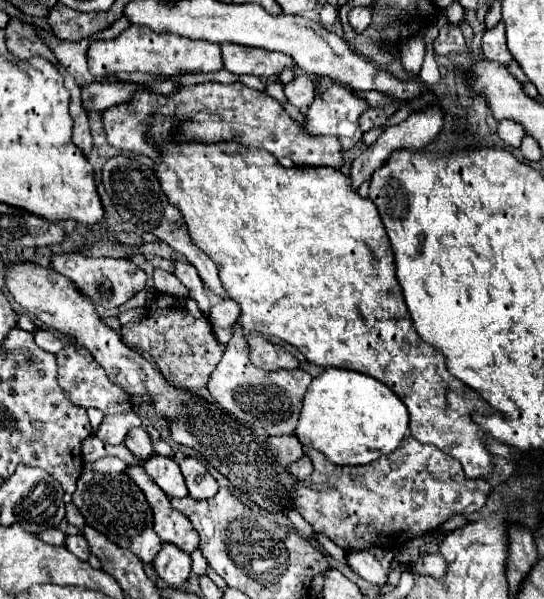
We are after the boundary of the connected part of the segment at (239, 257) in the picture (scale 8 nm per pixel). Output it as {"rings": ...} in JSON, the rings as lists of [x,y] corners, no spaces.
{"rings":[[[156,116],[152,120],[152,130],[148,130],[148,136],[154,142],[160,142],[164,154],[160,156],[160,162],[156,164],[156,172],[162,184],[164,194],[168,196],[168,200],[172,204],[176,204],[188,224],[190,230],[190,238],[192,242],[206,254],[210,256],[210,260],[218,266],[220,270],[220,280],[224,290],[228,292],[228,296],[232,300],[236,300],[240,304],[240,318],[236,322],[236,326],[240,326],[242,330],[256,330],[258,334],[270,334],[276,336],[292,346],[296,346],[308,362],[318,364],[318,366],[334,366],[334,368],[348,368],[348,370],[356,370],[356,372],[364,372],[366,376],[372,376],[376,380],[380,380],[382,384],[386,384],[408,408],[410,412],[410,434],[422,442],[422,444],[434,444],[436,448],[440,448],[442,452],[446,452],[448,456],[456,458],[462,464],[462,470],[466,474],[466,478],[474,480],[474,478],[484,478],[492,472],[494,464],[492,464],[492,456],[486,450],[486,438],[488,434],[472,420],[472,414],[492,414],[494,410],[488,408],[488,404],[484,402],[484,398],[480,398],[480,394],[476,394],[474,390],[466,390],[464,384],[460,384],[448,370],[444,364],[444,356],[434,350],[432,346],[428,346],[412,328],[412,320],[410,314],[406,310],[406,304],[402,300],[402,290],[400,284],[396,280],[396,270],[394,270],[394,254],[388,242],[388,236],[384,234],[384,226],[380,222],[380,216],[376,214],[376,206],[372,206],[372,202],[368,202],[368,198],[360,198],[352,188],[348,178],[336,170],[330,168],[328,172],[318,172],[318,170],[302,170],[302,168],[282,168],[278,164],[276,158],[272,158],[272,154],[268,154],[266,150],[244,150],[242,146],[236,144],[184,144],[184,146],[174,146],[172,144],[172,136],[174,136],[174,126],[176,122],[166,120],[162,116]]]}

